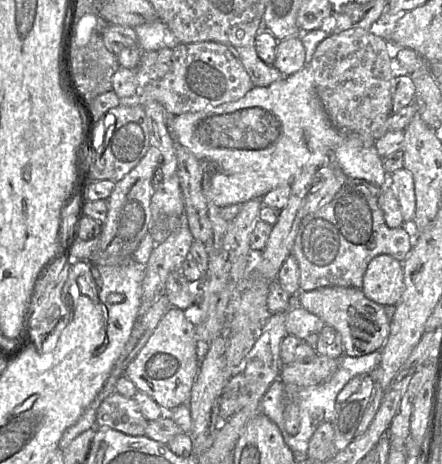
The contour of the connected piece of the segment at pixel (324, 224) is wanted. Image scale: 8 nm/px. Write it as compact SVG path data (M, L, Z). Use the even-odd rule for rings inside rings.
M343 185L333 199L314 213L306 215L300 223L295 237L292 254L299 270L300 291L310 291L320 287L343 286L361 288L363 276L371 259L387 254L403 262L414 243L414 234L409 226L389 228L373 195L364 185Z

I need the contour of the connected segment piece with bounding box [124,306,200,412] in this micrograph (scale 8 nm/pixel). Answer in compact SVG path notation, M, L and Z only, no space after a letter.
M171 306L147 343L126 367L124 375L134 383L138 391L146 393L166 412L190 400L199 370L195 325L185 317L181 309Z

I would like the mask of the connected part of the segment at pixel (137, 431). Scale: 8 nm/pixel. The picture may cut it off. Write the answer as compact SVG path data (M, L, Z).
M115 391L106 397L97 409L96 426L108 426L131 436L143 436L148 420L134 398Z

